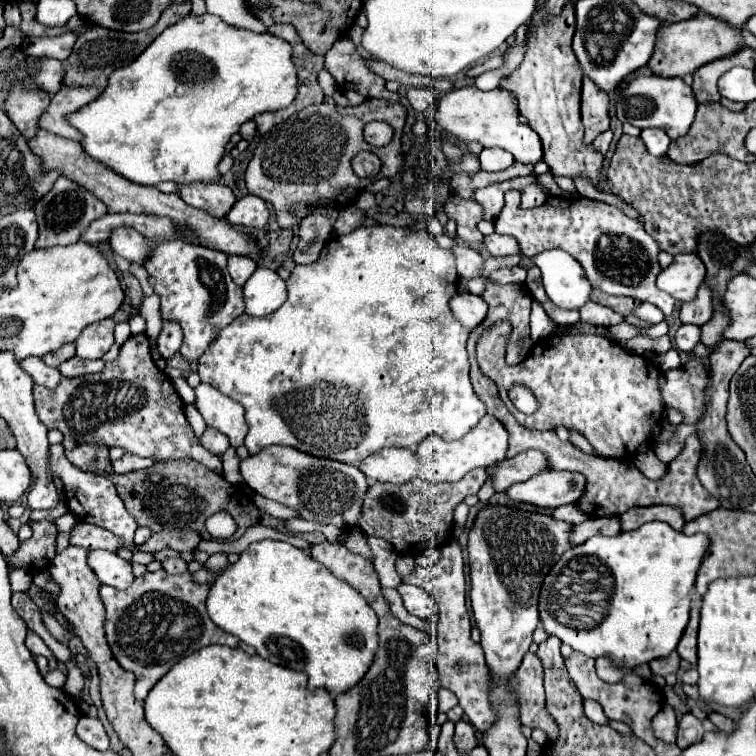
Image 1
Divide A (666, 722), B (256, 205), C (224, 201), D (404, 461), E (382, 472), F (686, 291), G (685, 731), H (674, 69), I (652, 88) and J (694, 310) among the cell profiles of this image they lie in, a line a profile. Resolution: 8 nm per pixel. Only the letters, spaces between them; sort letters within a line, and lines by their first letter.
A
B
C
D E
F
G
H
I
J

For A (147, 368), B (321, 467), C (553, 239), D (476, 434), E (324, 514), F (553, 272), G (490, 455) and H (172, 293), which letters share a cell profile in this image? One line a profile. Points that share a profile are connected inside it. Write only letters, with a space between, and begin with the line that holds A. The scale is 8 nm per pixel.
A
B E
C
D G
F
H

